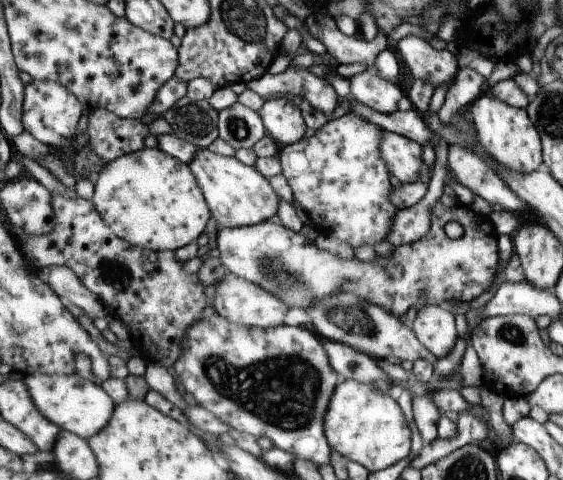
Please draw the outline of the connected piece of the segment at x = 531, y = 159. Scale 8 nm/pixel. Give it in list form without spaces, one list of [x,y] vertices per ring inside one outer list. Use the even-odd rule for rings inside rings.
[[[484,92],[467,110],[473,117],[481,145],[502,167],[514,173],[530,173],[543,168],[539,135],[525,109],[516,109],[492,93]]]

